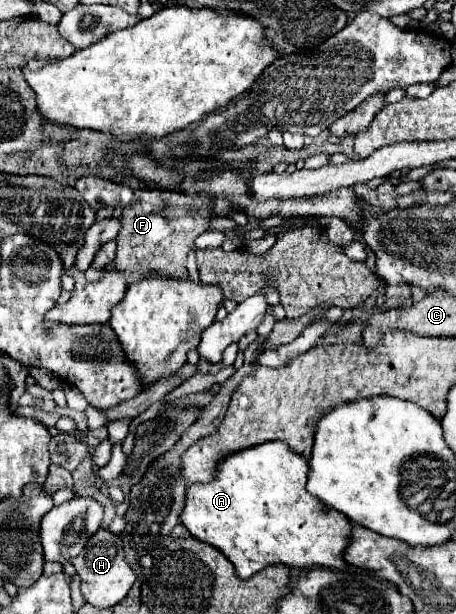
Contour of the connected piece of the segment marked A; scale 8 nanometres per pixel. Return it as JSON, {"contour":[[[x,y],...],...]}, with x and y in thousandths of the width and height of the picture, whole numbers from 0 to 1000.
{"contour":[[[614,717],[535,730],[487,746],[456,788],[412,792],[395,850],[425,876],[496,902],[535,945],[601,915],[649,925],[750,925],[768,847],[675,805],[671,772],[671,746]]]}

